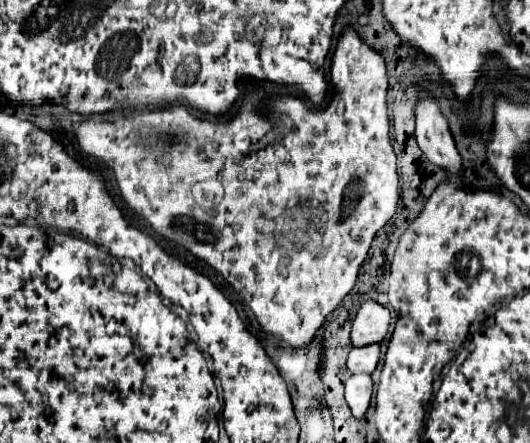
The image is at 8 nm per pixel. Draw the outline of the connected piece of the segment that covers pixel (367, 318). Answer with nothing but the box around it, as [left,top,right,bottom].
[352,301,390,347]

